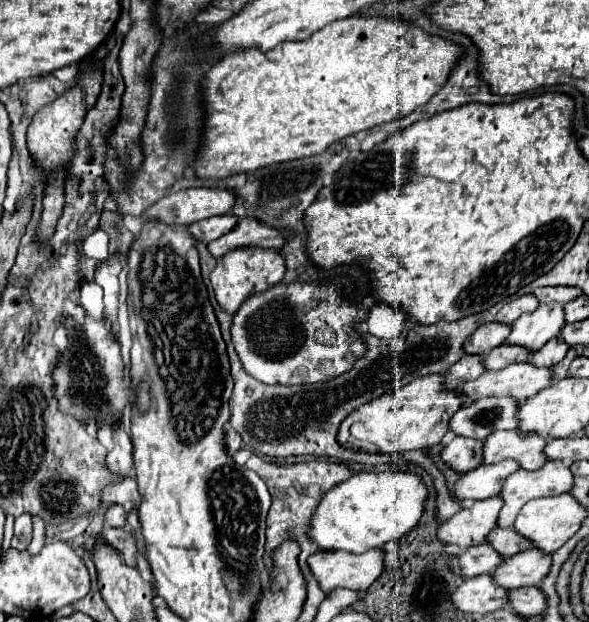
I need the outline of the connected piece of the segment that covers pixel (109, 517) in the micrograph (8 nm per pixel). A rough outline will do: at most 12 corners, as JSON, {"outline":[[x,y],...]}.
{"outline":[[110,505],[104,519],[110,527],[126,525],[122,505]]}

